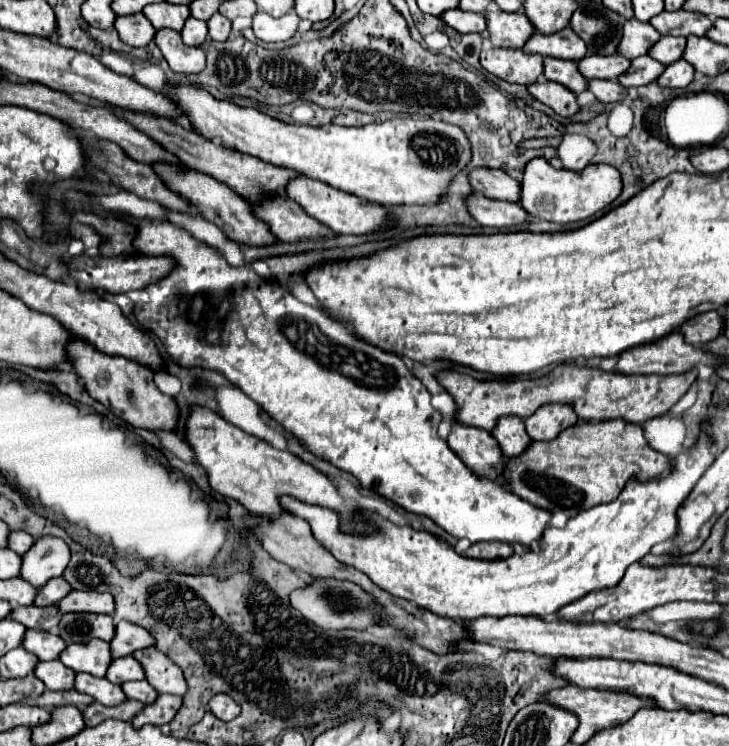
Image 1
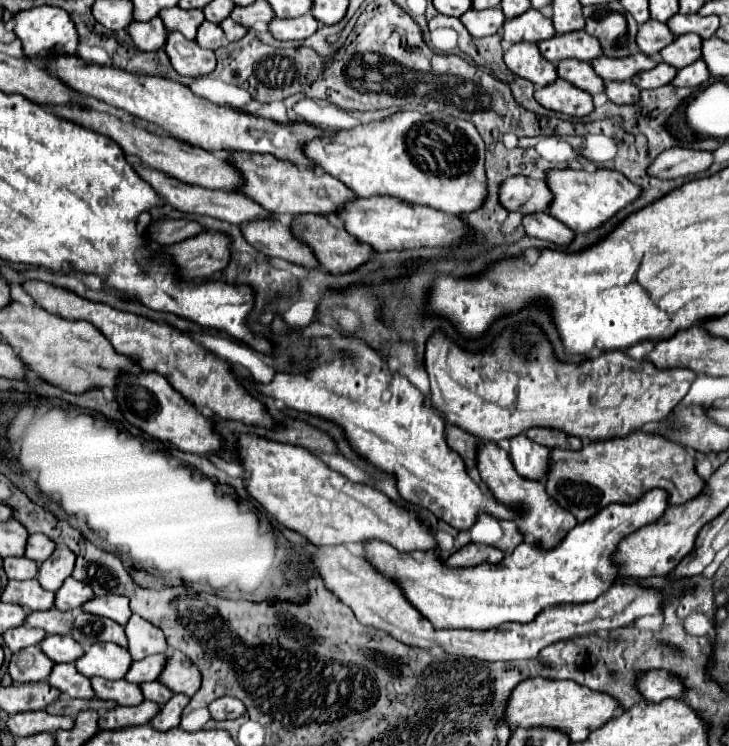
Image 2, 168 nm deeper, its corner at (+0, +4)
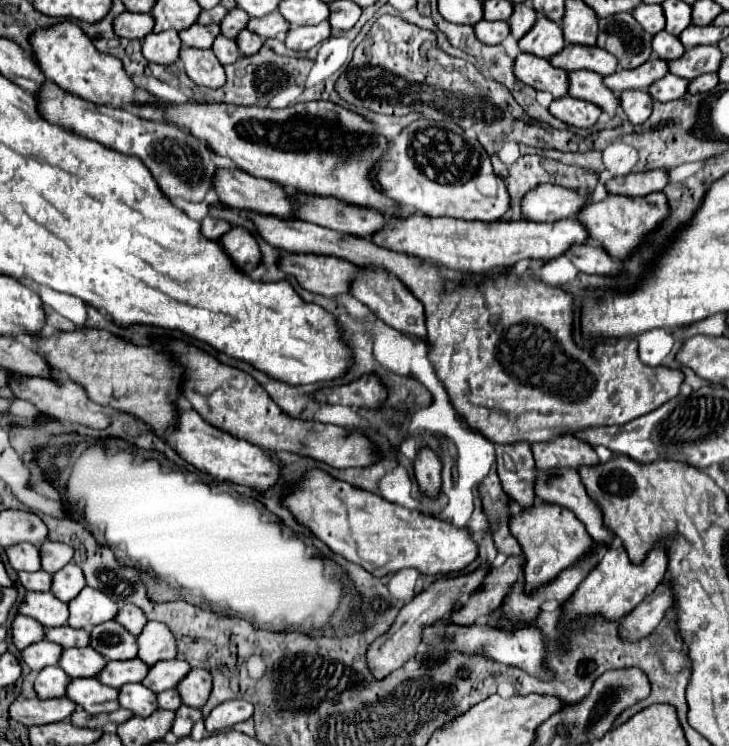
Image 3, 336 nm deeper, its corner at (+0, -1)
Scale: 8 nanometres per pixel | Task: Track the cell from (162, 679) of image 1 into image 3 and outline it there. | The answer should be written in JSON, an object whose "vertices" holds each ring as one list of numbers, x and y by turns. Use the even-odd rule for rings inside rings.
{"vertices":[[191,669,175,687,181,695,181,701,189,707,203,707,211,693,211,675,205,669]]}

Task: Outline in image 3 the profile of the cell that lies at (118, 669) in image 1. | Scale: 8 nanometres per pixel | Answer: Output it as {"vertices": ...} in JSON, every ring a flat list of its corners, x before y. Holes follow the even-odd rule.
{"vertices":[[177,659,159,661,159,663,151,665,147,679,143,679,141,683,145,687,149,687,153,693,161,693,161,691,173,689,183,679,183,675,187,675,189,669,191,667,185,661,177,661]]}

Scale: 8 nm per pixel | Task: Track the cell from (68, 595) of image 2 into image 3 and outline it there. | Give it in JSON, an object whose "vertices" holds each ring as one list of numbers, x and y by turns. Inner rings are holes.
{"vertices":[[85,587,75,599,69,601,69,625,91,629,103,621,109,621,119,611,119,605,113,603,103,591]]}

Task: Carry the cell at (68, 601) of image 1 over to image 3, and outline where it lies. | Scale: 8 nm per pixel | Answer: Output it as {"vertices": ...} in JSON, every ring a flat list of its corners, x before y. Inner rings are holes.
{"vertices":[[123,605,119,615,115,615,113,621,121,623,131,635,139,635,143,625,147,623,147,617,143,615,143,611,137,605]]}

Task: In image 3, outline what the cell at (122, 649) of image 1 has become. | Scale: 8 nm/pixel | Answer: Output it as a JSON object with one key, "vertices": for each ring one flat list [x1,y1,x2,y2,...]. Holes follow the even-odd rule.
{"vertices":[[147,621,147,627,143,627,143,631,137,635,137,645,139,659,143,659,147,665,175,657,175,639,167,625,159,621]]}

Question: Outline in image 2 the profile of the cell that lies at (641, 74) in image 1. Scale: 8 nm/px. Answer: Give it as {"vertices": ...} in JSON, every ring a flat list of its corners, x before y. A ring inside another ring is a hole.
{"vertices":[[659,62,659,66,655,66,655,70,647,70,643,74,637,74,633,78,633,84,639,86,641,90,653,90,653,88,661,88,661,86,671,84,675,74,677,74,677,68,673,68,665,62]]}

